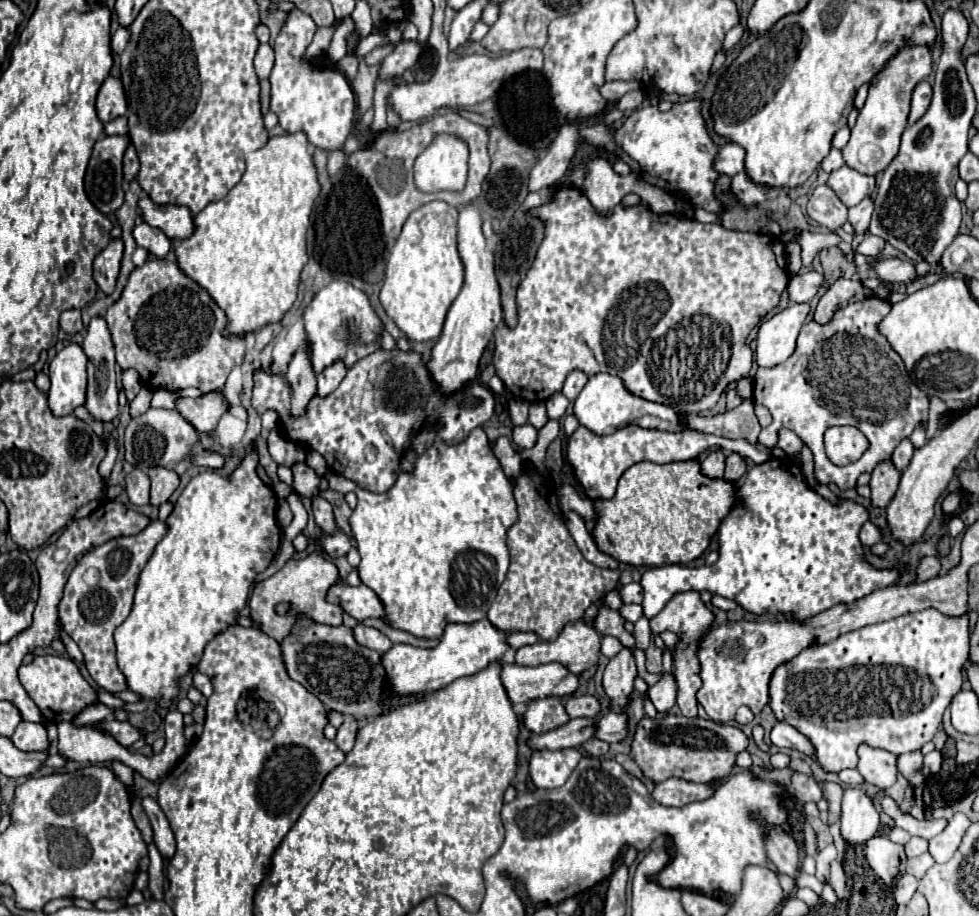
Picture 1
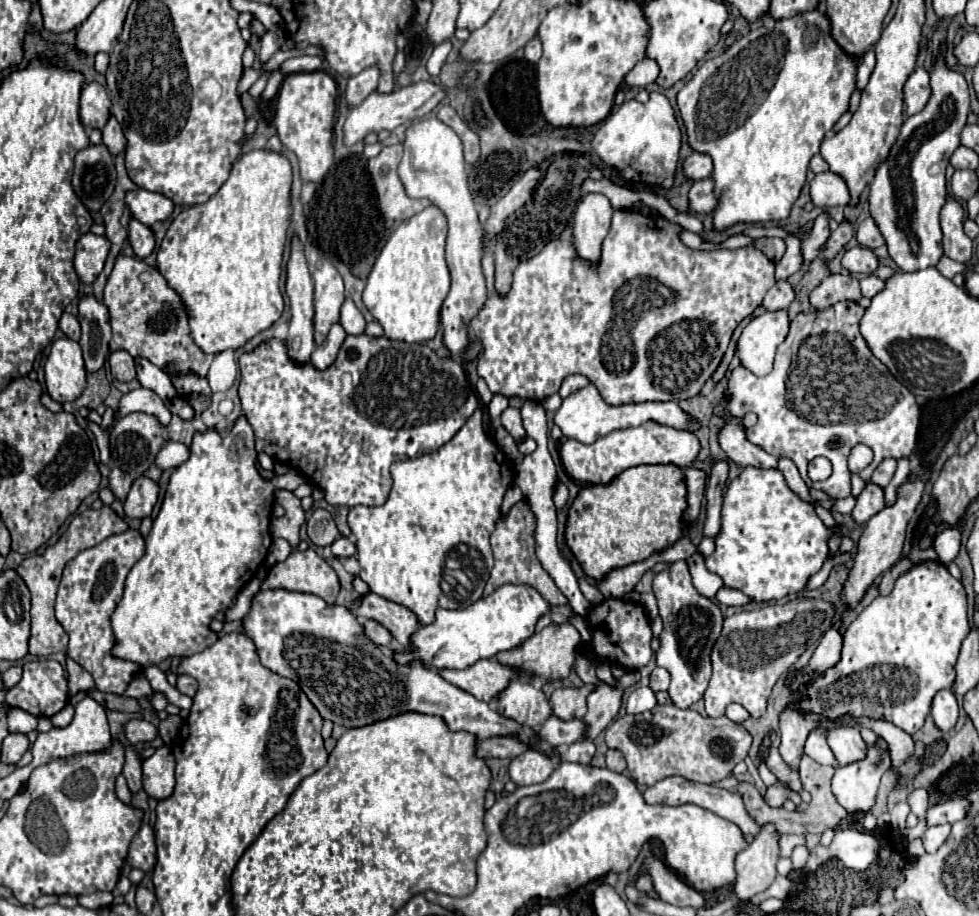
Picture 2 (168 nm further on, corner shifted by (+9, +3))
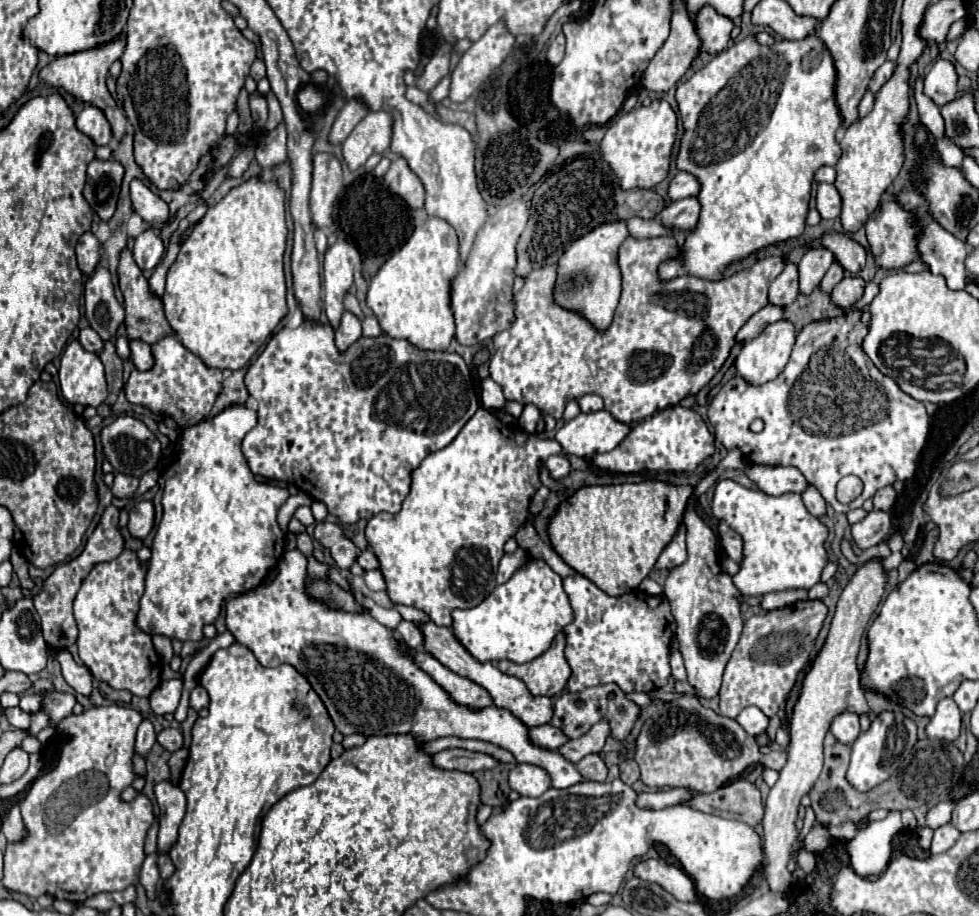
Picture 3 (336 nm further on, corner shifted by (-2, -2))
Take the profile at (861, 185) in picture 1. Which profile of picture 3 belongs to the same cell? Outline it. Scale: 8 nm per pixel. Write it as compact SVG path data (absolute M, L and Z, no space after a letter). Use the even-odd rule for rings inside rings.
M818 184L816 188L816 208L822 218L838 218L842 210L842 200L834 184Z

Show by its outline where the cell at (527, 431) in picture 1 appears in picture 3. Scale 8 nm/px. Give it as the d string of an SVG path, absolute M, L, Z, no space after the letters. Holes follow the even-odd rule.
M550 456L550 460L546 460L546 468L548 468L552 480L562 480L572 470L572 466L570 466L566 456Z

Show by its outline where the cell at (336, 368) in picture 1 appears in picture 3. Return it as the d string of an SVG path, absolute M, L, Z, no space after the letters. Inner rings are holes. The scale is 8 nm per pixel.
M344 310L342 318L340 318L340 326L336 328L336 346L338 346L338 350L344 352L344 350L346 350L350 344L354 344L360 336L362 336L360 320L358 320L352 312Z

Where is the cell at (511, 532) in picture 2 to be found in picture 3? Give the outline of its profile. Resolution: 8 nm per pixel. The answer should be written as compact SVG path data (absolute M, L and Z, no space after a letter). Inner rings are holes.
M518 548L514 554L508 554L500 560L500 568L498 568L498 576L496 576L496 582L498 584L504 584L506 580L510 580L510 576L528 560L528 554L526 550Z

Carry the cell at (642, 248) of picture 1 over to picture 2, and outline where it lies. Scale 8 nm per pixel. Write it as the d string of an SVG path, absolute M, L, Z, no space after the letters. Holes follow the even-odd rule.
M631 209L615 211L611 229L601 243L601 257L597 261L589 261L589 259L583 259L577 255L575 245L573 245L573 219L569 219L565 229L559 233L559 237L551 239L535 257L523 261L515 269L511 291L505 297L499 297L499 295L489 297L483 311L471 321L473 335L479 337L483 343L483 357L479 359L477 371L479 371L479 377L485 379L485 383L489 385L489 389L493 393L501 393L507 399L521 397L521 399L531 399L531 401L541 403L549 395L557 393L561 387L561 381L571 373L585 375L599 389L603 399L611 405L619 405L619 403L627 403L627 401L629 403L683 401L683 399L691 399L701 393L705 381L711 379L711 375L719 367L735 327L763 303L765 293L775 285L775 263L755 245L739 247L735 251L729 251L729 249L693 251L681 241L681 233L685 231L681 225L665 219L665 229L663 229L663 227L657 227L657 219L659 219L657 215L647 217L647 215L643 215L639 211L631 211Z

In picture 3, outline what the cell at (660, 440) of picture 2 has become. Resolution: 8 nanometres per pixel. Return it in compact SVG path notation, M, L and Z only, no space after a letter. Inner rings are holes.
M670 406L634 424L628 436L610 452L592 456L592 462L610 472L638 474L638 472L692 472L708 456L714 454L714 436L710 434L706 422L690 408Z

